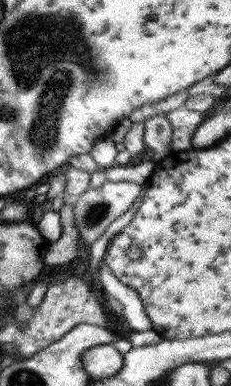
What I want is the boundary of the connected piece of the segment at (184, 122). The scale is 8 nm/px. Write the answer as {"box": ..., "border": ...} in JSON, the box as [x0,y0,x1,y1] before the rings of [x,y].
{"box":[164,107,206,152],"border":[[[181,107],[173,109],[173,111],[165,112],[164,115],[172,127],[171,151],[180,152],[191,149],[193,134],[195,134],[195,130],[204,122],[206,114],[193,112]]]}

